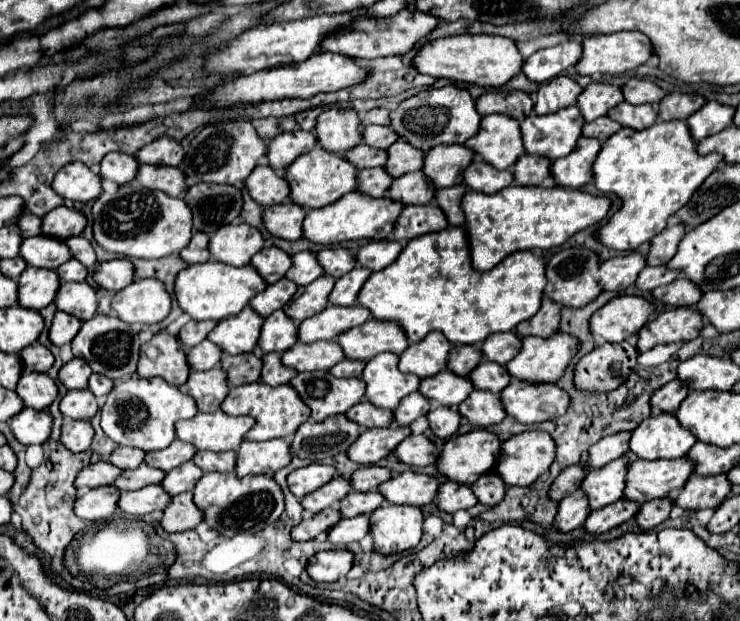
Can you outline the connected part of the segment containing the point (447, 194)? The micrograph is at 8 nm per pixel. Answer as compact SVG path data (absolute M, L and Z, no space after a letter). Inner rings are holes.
M462 184L452 186L452 188L436 190L436 200L434 202L446 214L448 224L452 224L452 226L464 226L464 212L460 208L460 200L462 200L464 192L466 192L466 188Z

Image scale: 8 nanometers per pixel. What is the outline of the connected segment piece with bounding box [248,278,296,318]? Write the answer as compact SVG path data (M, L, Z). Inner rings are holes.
M282 278L276 284L266 286L264 292L260 292L260 296L252 298L252 304L248 304L254 312L258 312L262 318L270 316L274 310L280 310L296 292L296 284Z

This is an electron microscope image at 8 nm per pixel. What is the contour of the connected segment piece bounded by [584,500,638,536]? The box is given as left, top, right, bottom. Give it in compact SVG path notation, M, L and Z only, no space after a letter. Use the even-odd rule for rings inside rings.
M618 500L612 502L600 510L590 512L590 516L584 522L584 532L586 534L604 534L616 526L620 526L622 522L626 522L628 518L632 518L638 512L638 506L630 500Z

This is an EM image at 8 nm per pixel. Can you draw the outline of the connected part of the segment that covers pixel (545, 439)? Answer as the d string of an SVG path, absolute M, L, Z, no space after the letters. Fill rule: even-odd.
M528 430L502 442L494 472L506 486L528 486L550 468L554 456L552 438L542 430Z

